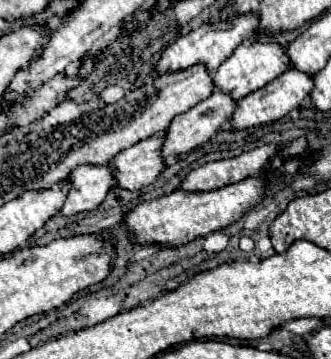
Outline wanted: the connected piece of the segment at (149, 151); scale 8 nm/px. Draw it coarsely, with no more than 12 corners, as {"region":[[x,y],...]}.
{"region":[[166,133],[120,151],[112,167],[118,187],[138,191],[166,169]]}

